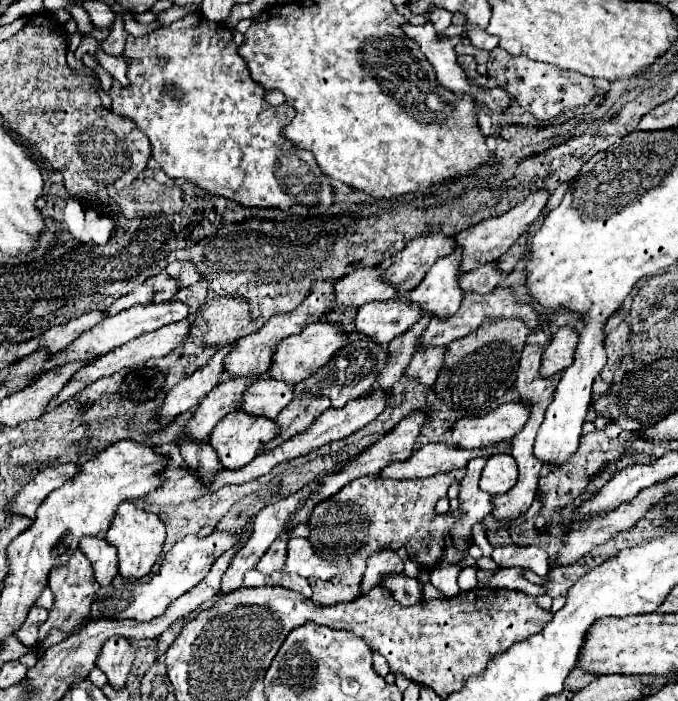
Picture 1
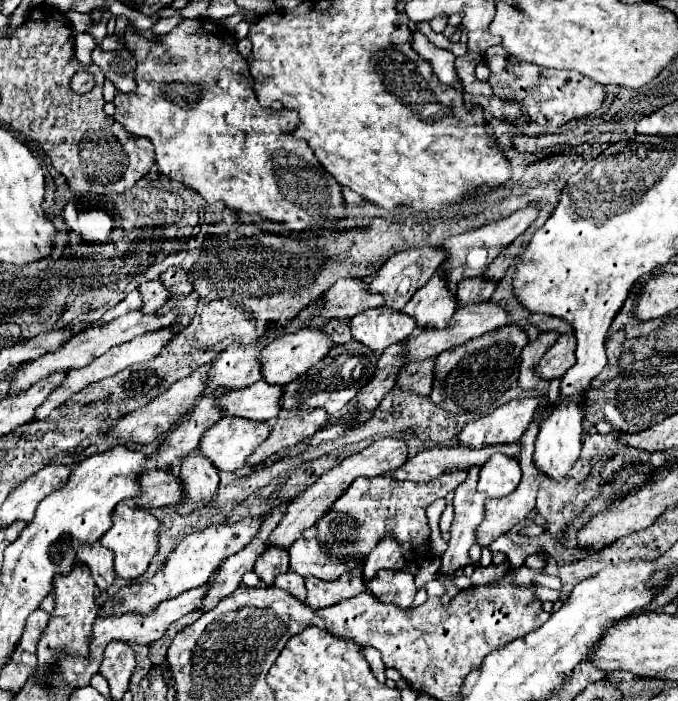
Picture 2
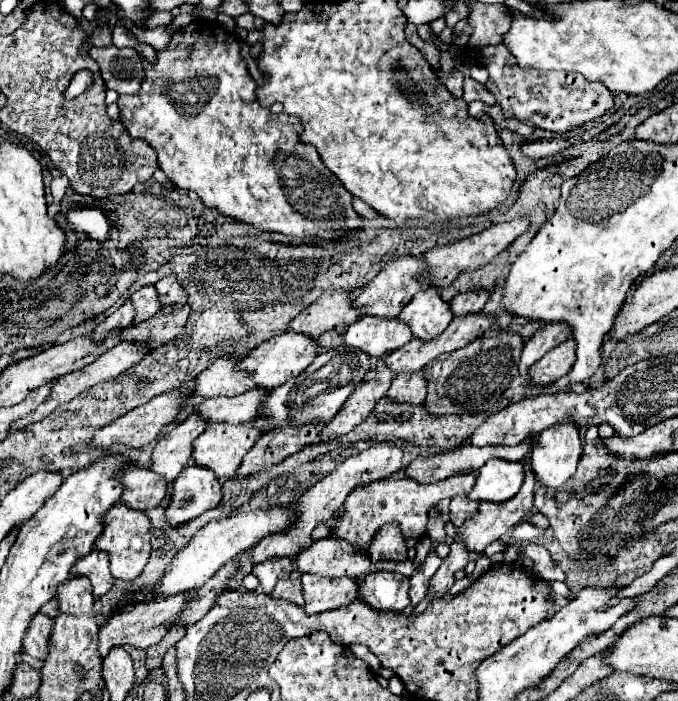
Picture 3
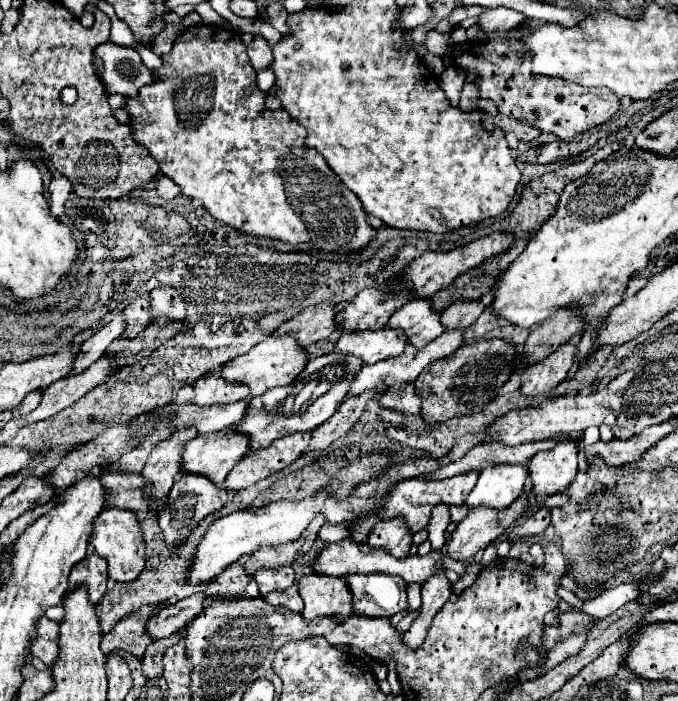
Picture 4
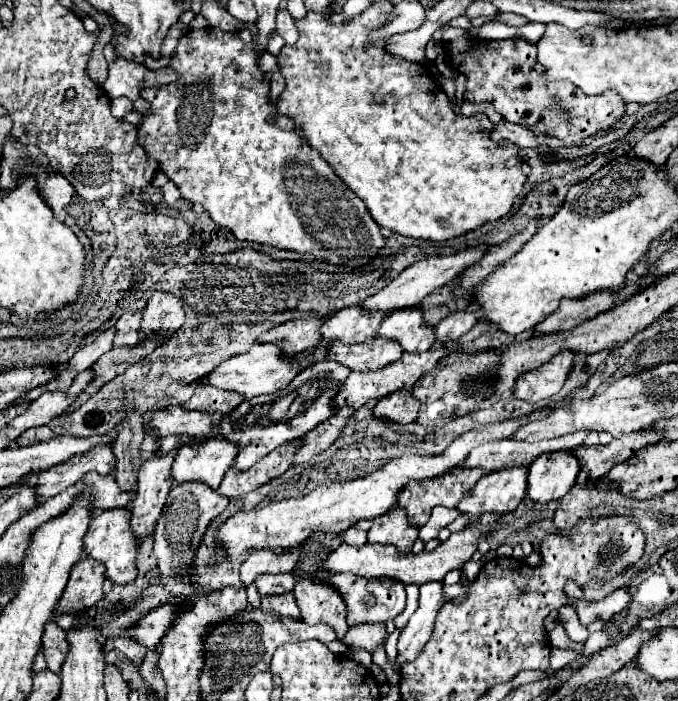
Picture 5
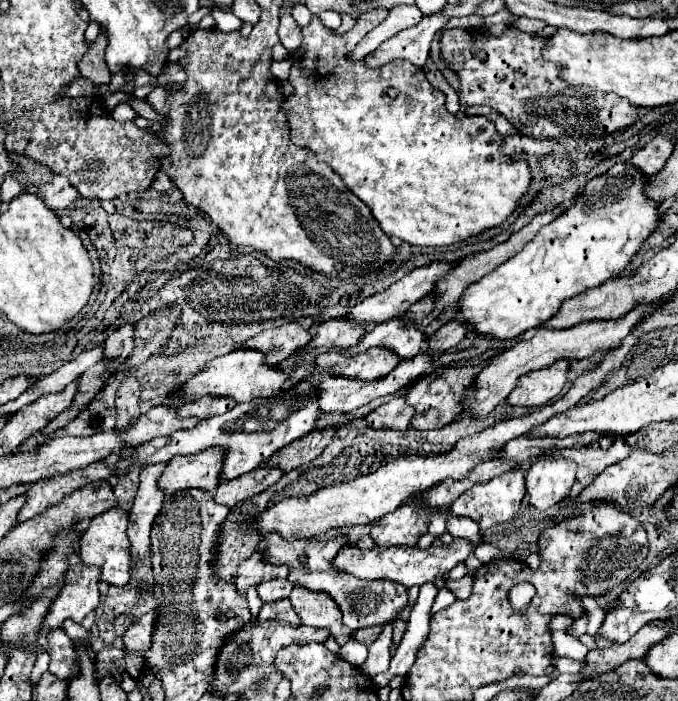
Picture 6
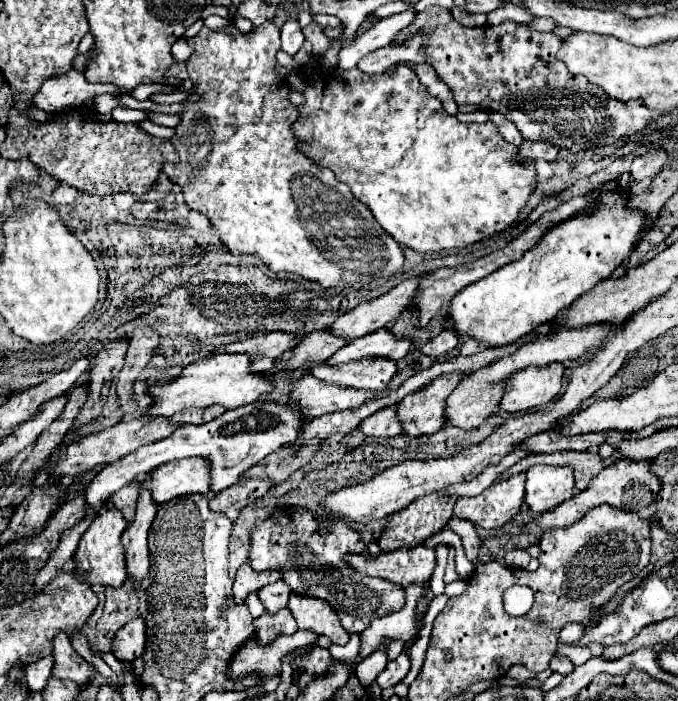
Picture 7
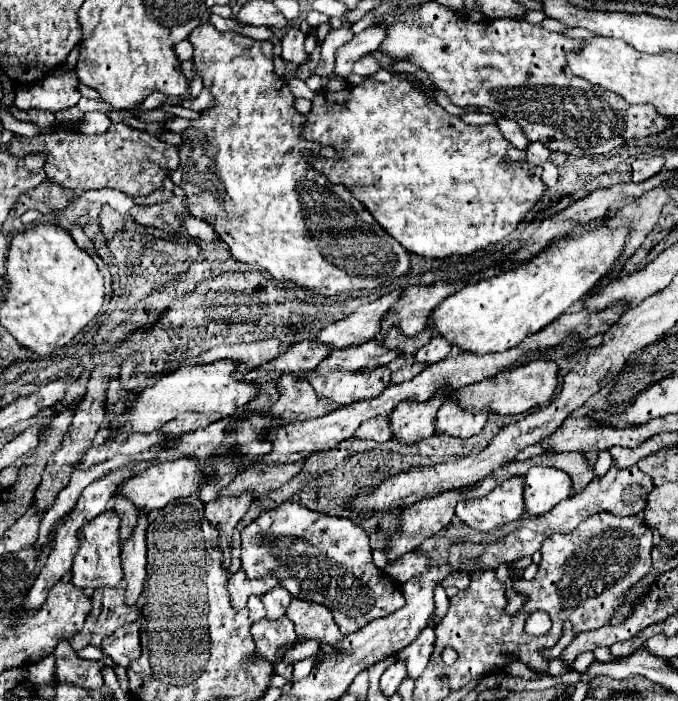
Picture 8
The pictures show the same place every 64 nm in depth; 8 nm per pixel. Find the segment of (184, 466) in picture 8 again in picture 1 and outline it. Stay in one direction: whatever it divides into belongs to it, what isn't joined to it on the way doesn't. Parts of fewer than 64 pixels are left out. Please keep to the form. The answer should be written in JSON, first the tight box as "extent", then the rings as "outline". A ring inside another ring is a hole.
{"extent":[210,412,280,468],"outline":[[[230,412],[228,416],[224,416],[216,428],[210,432],[210,444],[218,450],[218,458],[222,462],[224,468],[242,468],[246,466],[266,444],[268,440],[272,440],[272,436],[276,436],[276,432],[280,432],[280,428],[276,428],[276,420],[268,420],[264,416],[252,416],[248,412]]]}

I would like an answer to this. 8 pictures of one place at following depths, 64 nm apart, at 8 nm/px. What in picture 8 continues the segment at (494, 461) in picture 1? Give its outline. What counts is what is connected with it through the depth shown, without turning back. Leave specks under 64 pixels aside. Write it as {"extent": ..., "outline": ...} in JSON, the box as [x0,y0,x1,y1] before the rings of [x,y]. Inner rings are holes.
{"extent":[456,476,524,532],"outline":[[[514,476],[512,480],[504,480],[490,494],[482,498],[462,500],[456,506],[456,516],[468,524],[470,528],[488,532],[502,528],[504,524],[518,520],[524,514],[524,478]]]}

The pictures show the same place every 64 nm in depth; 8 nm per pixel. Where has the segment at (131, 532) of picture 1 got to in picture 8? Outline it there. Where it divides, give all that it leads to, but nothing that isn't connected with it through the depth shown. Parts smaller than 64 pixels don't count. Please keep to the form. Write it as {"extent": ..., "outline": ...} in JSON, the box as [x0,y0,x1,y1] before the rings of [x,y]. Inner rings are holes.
{"extent":[72,510,124,588],"outline":[[[110,510],[96,516],[90,524],[78,534],[80,546],[72,564],[72,582],[78,588],[102,588],[102,586],[120,586],[124,572],[120,568],[120,516]]]}

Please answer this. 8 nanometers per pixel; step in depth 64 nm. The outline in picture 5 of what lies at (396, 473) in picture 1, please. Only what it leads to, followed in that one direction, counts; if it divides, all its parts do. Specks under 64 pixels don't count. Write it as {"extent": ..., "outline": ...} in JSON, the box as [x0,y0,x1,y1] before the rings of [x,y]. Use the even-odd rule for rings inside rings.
{"extent":[464,440,536,470],"outline":[[[494,440],[474,448],[464,460],[464,468],[502,470],[510,466],[528,466],[536,458],[534,444],[514,440]]]}

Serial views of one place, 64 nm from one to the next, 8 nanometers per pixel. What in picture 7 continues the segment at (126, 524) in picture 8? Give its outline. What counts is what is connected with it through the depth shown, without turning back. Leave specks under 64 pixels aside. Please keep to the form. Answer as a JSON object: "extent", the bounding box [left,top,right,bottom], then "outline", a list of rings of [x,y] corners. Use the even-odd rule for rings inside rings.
{"extent":[112,480,140,522],"outline":[[[132,480],[126,486],[122,486],[118,492],[112,494],[112,504],[124,514],[124,518],[130,522],[134,518],[134,510],[136,510],[136,500],[138,500],[138,490],[140,490],[140,482]]]}

